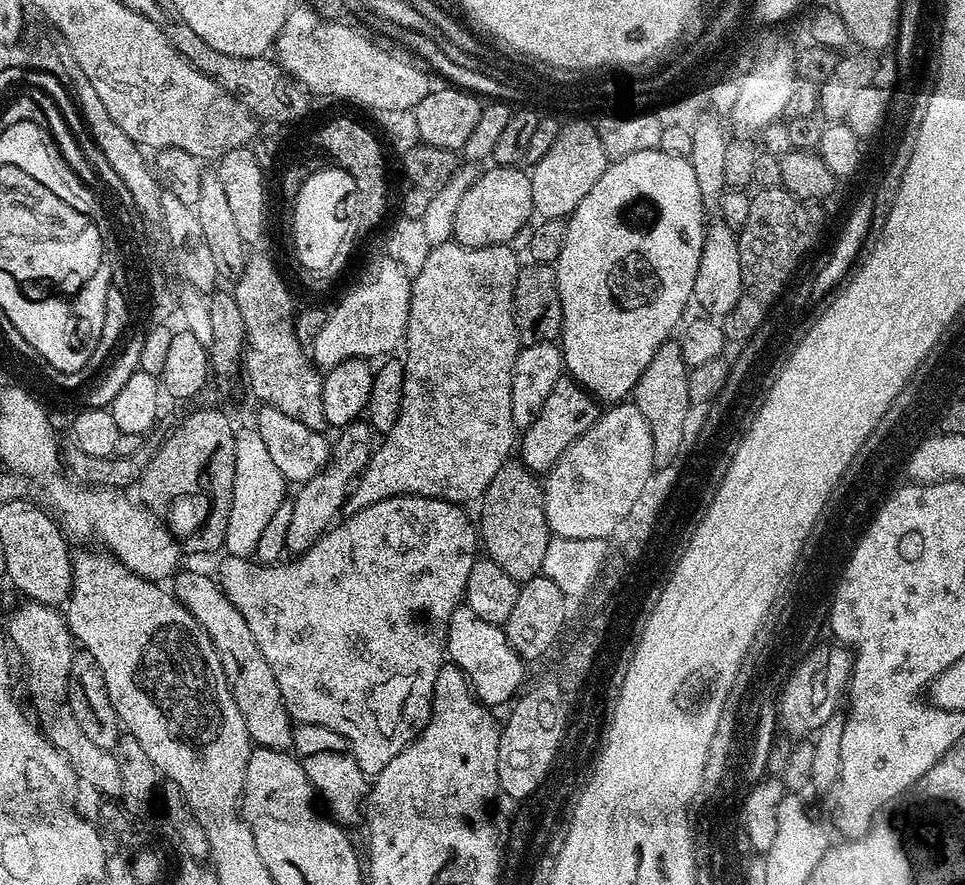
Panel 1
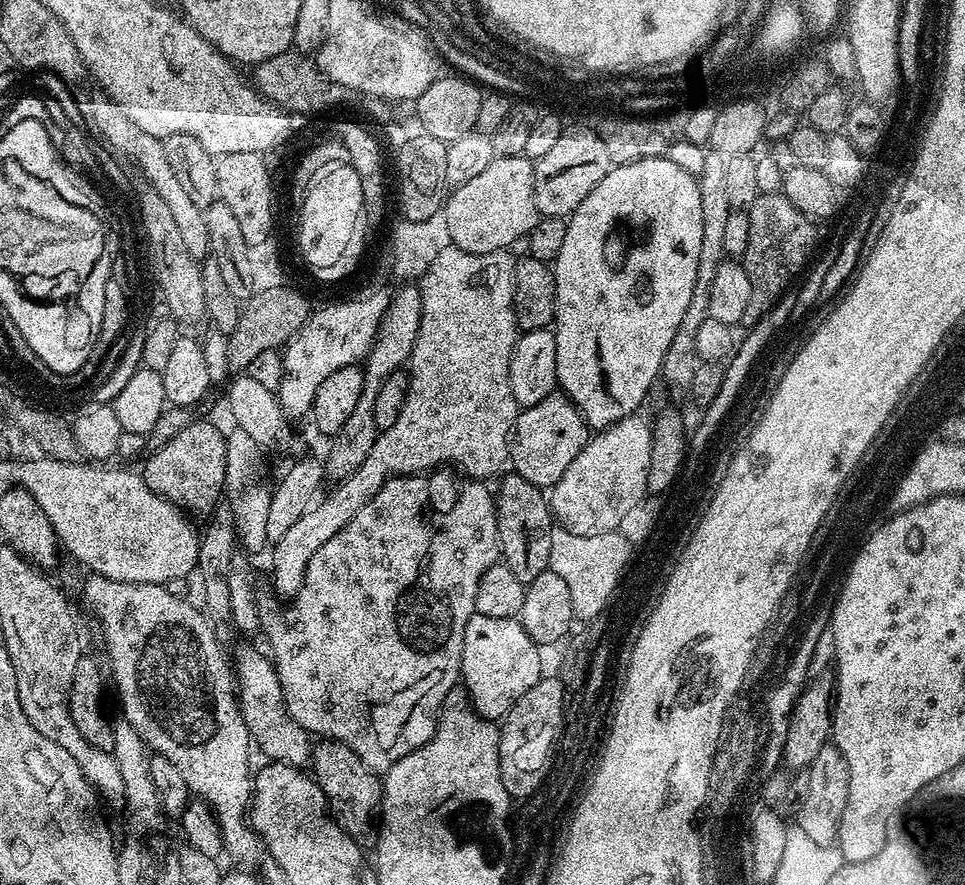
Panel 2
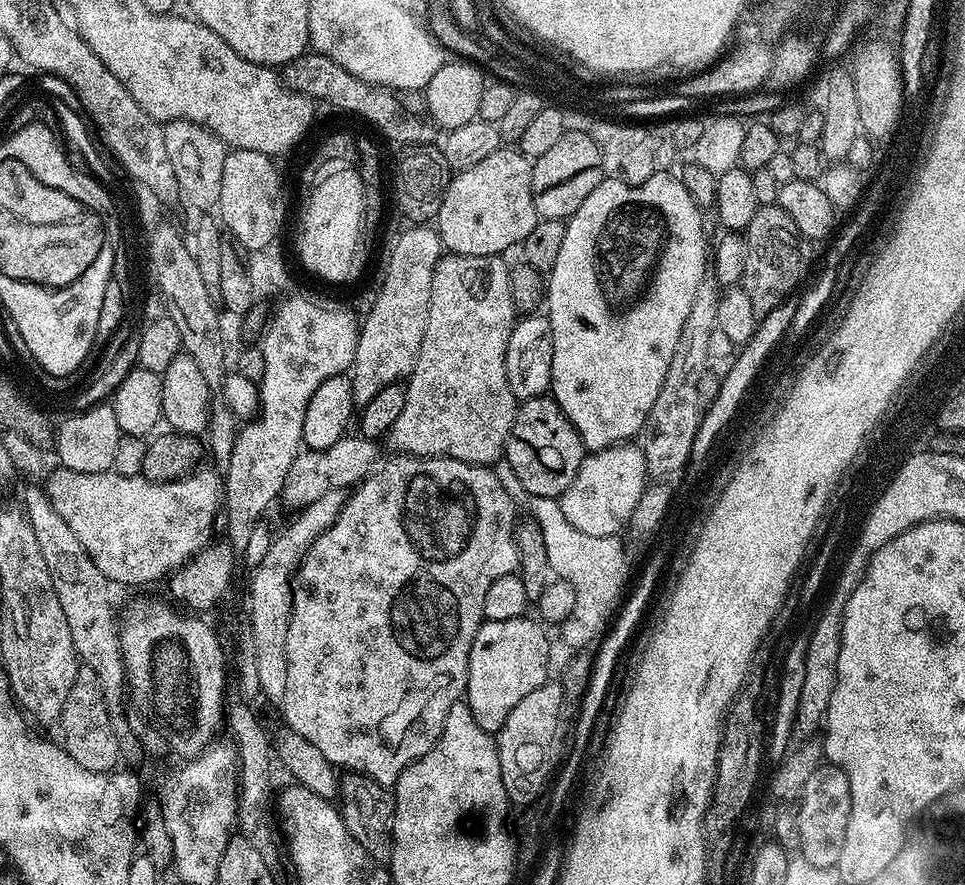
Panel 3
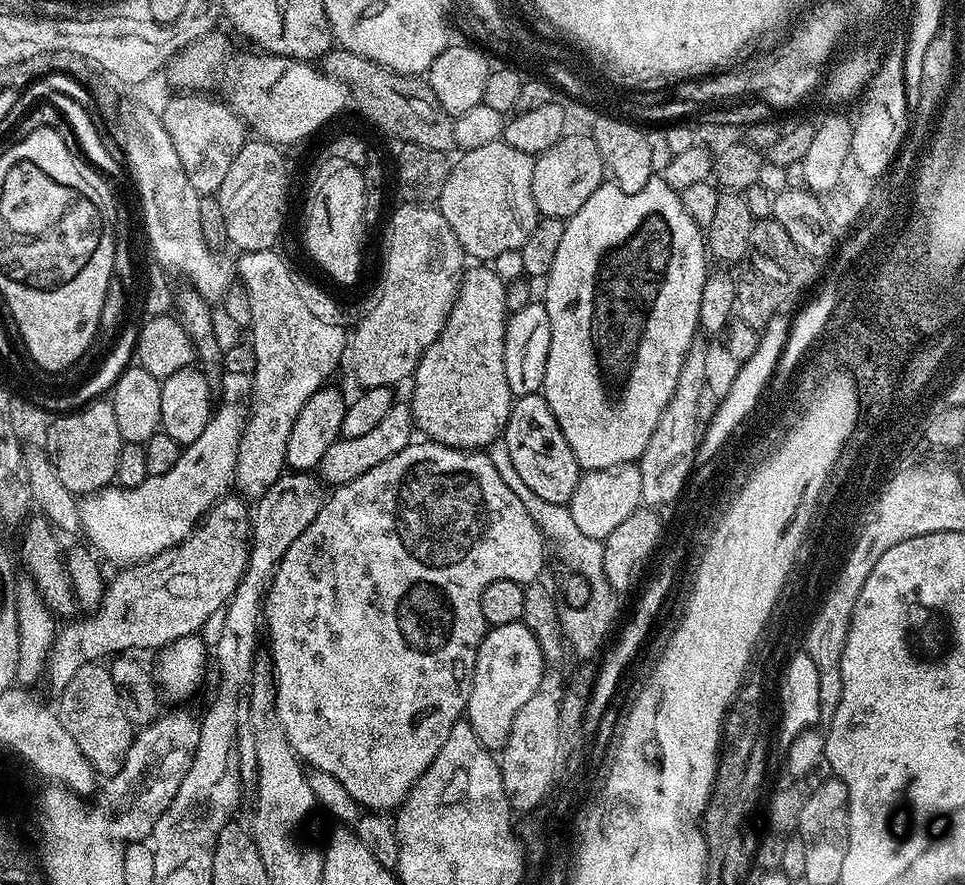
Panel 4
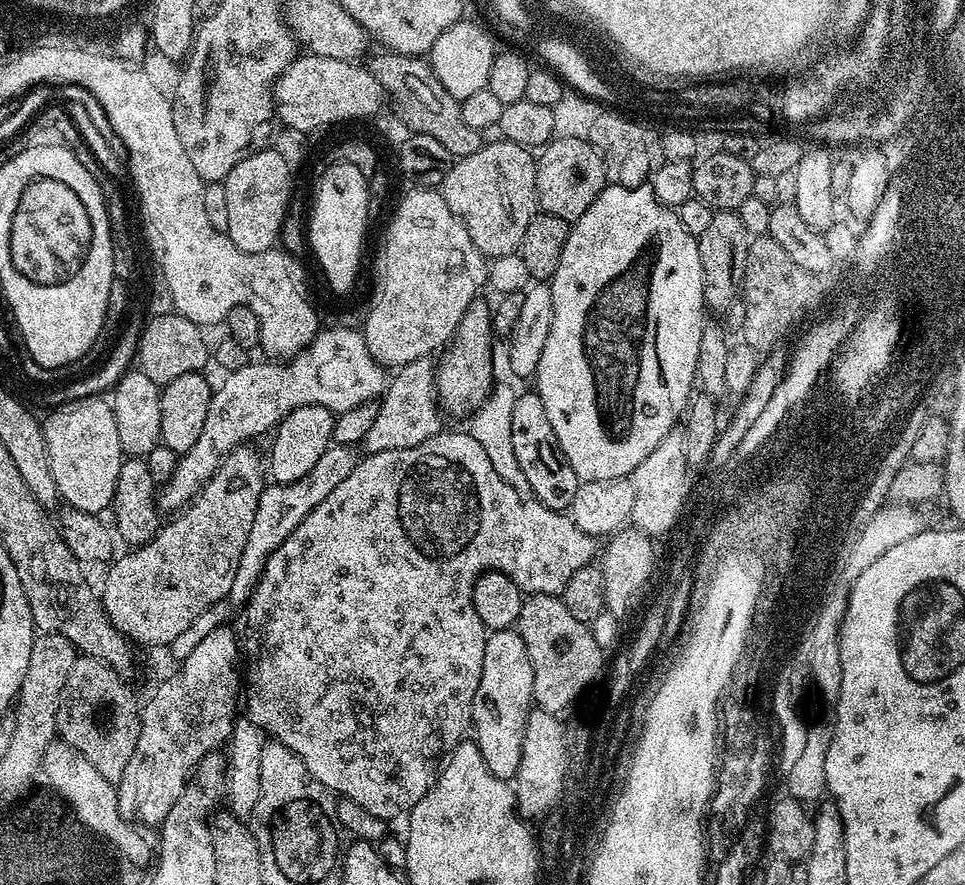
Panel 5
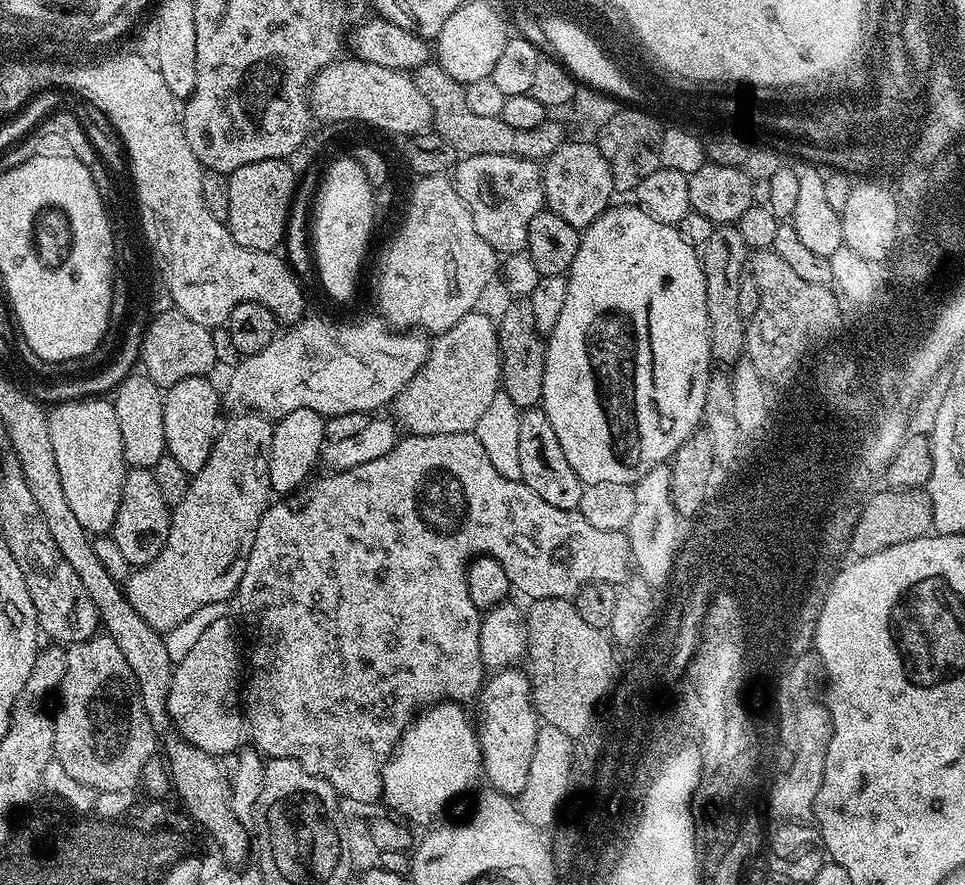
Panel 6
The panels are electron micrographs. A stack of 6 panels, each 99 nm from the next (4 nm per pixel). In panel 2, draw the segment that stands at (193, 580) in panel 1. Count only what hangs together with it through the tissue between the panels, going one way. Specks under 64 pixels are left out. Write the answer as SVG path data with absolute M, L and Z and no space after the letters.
M240 644L234 656L234 683L240 701L242 718L246 722L248 735L252 743L268 755L269 761L278 764L294 764L304 766L312 755L310 733L298 726L294 718L290 718L286 698L282 694L282 682L276 673L276 666L267 655L264 656L256 648L248 644Z

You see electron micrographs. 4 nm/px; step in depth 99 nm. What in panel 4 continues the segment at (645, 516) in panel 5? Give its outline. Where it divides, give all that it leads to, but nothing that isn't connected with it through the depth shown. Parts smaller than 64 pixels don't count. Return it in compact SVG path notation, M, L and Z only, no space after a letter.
M694 342L689 346L682 362L678 386L674 386L674 394L666 410L662 410L662 418L658 418L658 426L654 426L654 434L650 434L650 442L646 442L646 450L638 461L642 474L640 499L645 505L675 505L685 491L685 485L696 466L696 454L702 435L702 421L698 418L698 397L708 383L708 352L700 342Z

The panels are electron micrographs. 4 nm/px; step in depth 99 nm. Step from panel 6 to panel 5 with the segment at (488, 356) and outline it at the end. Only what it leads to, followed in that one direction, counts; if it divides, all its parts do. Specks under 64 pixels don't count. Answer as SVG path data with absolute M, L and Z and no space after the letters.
M425 358L404 364L395 376L396 381L393 384L391 381L379 397L378 418L374 426L370 426L370 434L366 434L362 445L365 453L406 450L410 446L418 446L418 442L426 442L426 438L434 438L434 434L442 430L442 409L436 395L436 370L433 361Z

